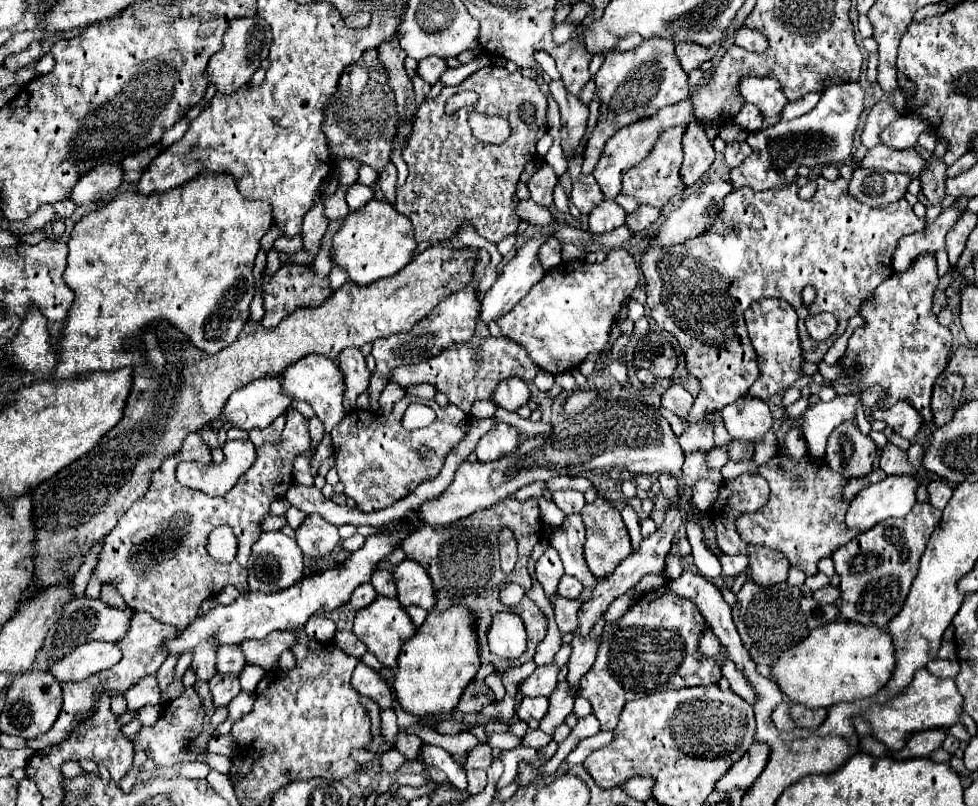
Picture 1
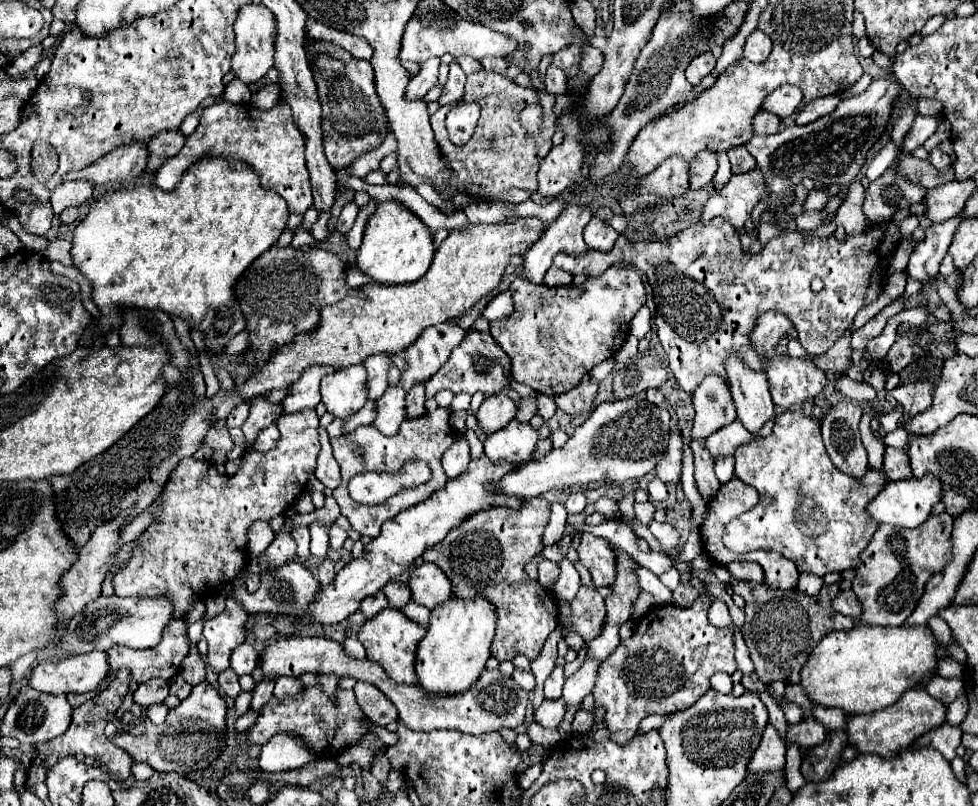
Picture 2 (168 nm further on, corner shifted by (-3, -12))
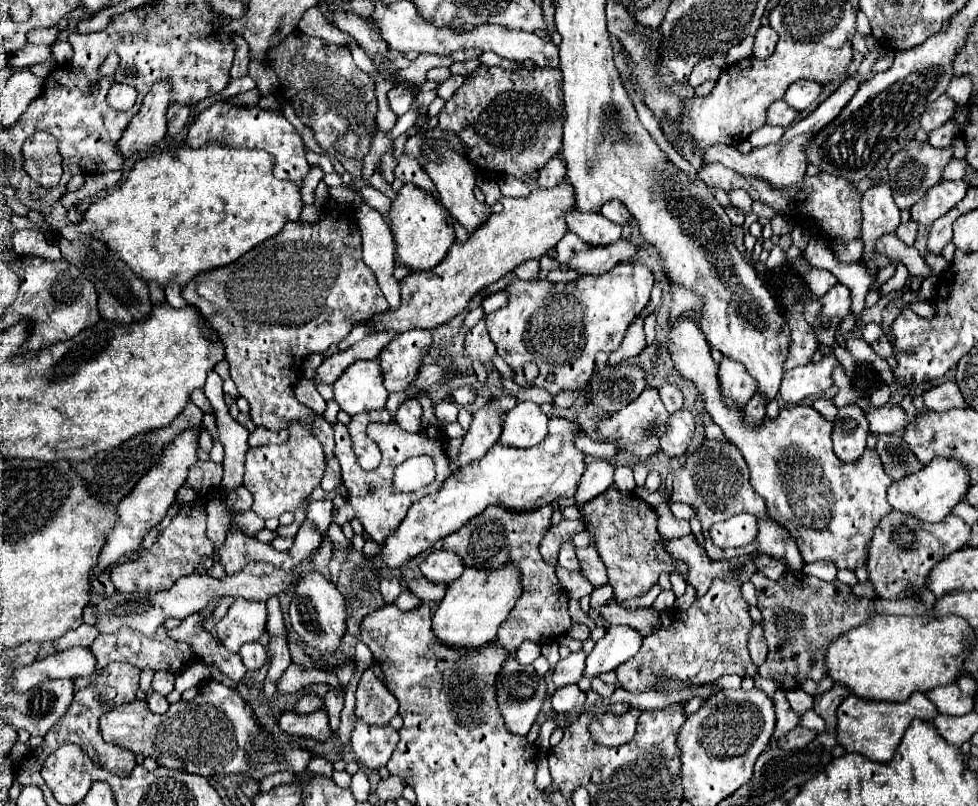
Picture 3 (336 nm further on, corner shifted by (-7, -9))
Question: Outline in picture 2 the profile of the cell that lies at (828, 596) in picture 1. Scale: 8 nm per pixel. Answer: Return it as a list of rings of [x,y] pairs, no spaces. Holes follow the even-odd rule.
[[[852,590],[840,592],[840,596],[832,600],[832,608],[834,608],[836,612],[844,614],[844,616],[854,618],[856,622],[858,622],[860,616],[862,616],[862,604],[858,602],[858,598],[856,598],[856,594],[854,594]]]

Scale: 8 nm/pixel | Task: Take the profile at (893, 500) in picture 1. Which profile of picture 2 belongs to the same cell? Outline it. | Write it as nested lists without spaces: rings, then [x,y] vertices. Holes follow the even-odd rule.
[[[924,474],[922,478],[888,482],[888,486],[868,504],[868,512],[880,524],[886,522],[904,528],[916,528],[932,514],[932,506],[938,504],[940,500],[942,500],[942,482],[934,474]]]

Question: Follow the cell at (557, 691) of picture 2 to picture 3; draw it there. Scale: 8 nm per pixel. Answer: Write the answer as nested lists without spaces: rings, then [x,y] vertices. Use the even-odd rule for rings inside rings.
[[[580,651],[580,653],[572,653],[572,655],[566,657],[566,659],[560,659],[558,665],[554,667],[554,673],[552,673],[552,681],[554,681],[554,685],[556,685],[556,687],[564,687],[564,685],[578,683],[580,677],[582,677],[584,661],[586,661],[584,651]]]

